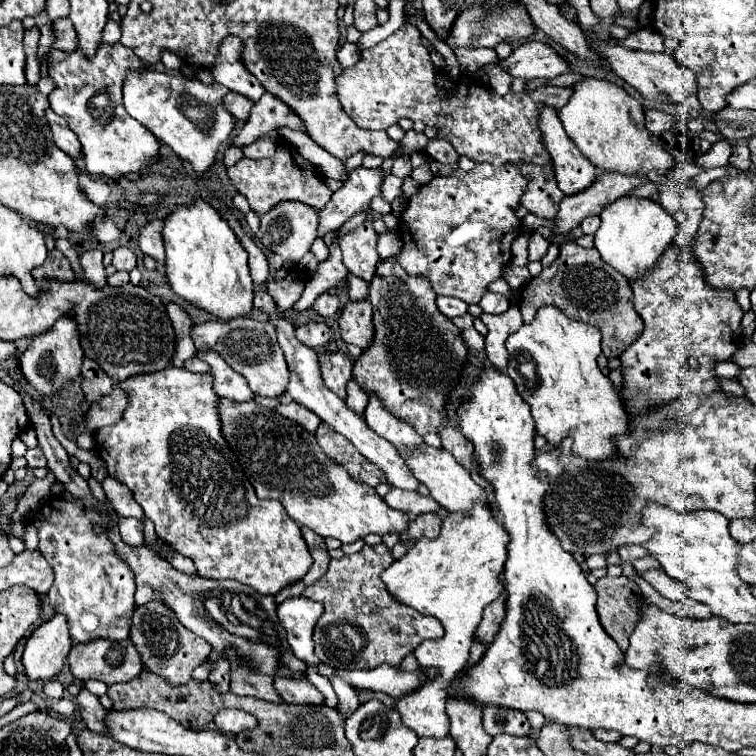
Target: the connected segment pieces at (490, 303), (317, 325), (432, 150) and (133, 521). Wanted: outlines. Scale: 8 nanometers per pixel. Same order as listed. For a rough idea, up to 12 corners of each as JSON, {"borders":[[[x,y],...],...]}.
{"borders":[[[487,292],[481,306],[487,314],[503,314],[511,306],[505,296]],[[309,320],[295,336],[309,348],[325,346],[333,332],[325,322]],[[441,138],[429,140],[427,154],[441,164],[455,164],[459,154]],[[119,518],[119,532],[127,546],[145,546],[143,522]]]}

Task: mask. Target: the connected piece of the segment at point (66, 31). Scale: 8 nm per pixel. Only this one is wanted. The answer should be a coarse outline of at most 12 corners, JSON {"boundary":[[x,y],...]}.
{"boundary":[[69,18],[53,22],[57,42],[53,48],[77,48],[77,30]]}

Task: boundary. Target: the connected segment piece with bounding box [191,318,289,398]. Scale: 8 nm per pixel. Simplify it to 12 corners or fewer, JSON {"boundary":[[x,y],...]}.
{"boundary":[[269,320],[197,324],[209,346],[253,394],[279,398],[289,370]]}

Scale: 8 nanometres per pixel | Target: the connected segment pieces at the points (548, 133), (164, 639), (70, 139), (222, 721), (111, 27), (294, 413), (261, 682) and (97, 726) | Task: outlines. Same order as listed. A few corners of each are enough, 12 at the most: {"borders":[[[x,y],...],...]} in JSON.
{"borders":[[[541,106],[539,130],[563,194],[595,182],[589,158],[573,146],[553,106]],[[161,600],[137,606],[131,640],[145,668],[189,682],[213,650]],[[49,108],[47,120],[53,140],[79,166],[81,142],[65,118]],[[221,710],[213,722],[225,734],[257,726],[257,718],[243,710]],[[109,18],[101,40],[107,44],[119,42],[121,28]],[[289,400],[281,402],[277,414],[315,432],[319,416],[305,406]],[[233,670],[231,692],[237,696],[281,702],[273,678]],[[87,688],[75,704],[89,730],[109,736],[103,724],[105,708]]]}

